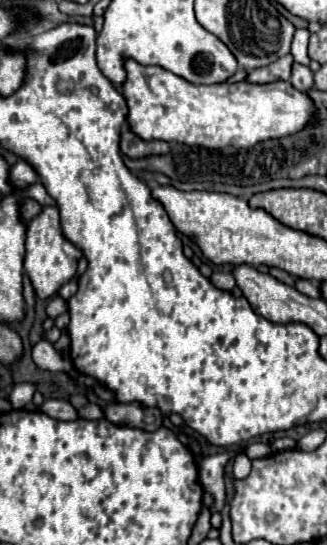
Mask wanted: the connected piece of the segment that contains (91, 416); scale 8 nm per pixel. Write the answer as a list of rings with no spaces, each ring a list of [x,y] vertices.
[[[87,403],[87,405],[83,406],[81,409],[78,410],[79,418],[87,419],[87,420],[95,420],[95,419],[102,419],[103,418],[103,411],[102,409],[94,404],[94,403]]]

